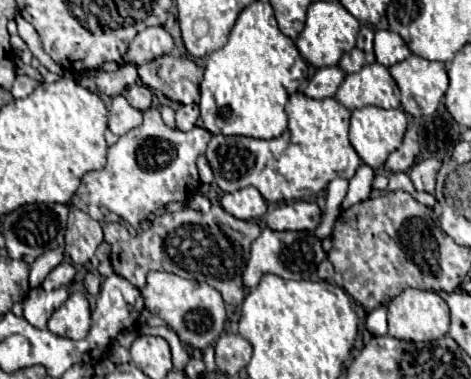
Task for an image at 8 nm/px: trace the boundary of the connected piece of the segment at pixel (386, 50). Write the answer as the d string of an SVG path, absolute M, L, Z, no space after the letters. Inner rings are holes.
M376 30L374 54L376 54L376 60L380 64L392 66L396 62L406 60L412 52L408 50L404 40L396 32L392 32L392 30Z

